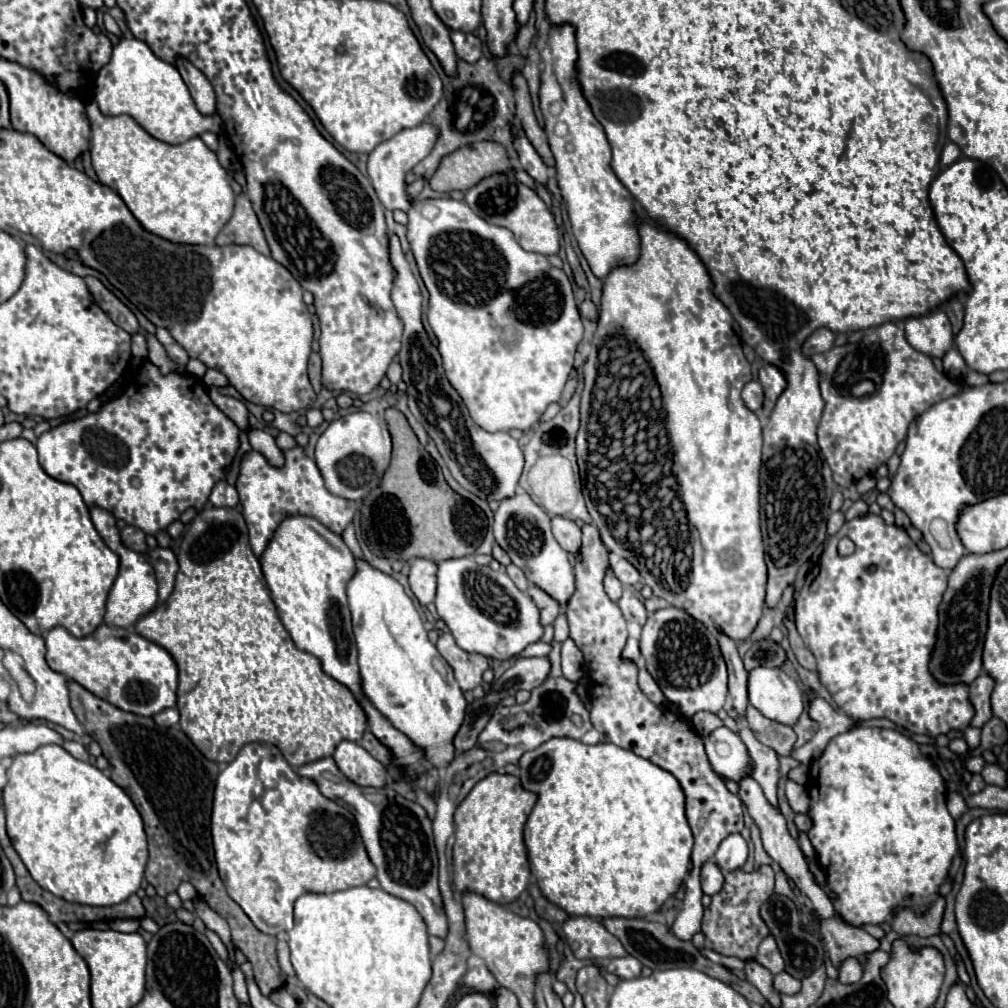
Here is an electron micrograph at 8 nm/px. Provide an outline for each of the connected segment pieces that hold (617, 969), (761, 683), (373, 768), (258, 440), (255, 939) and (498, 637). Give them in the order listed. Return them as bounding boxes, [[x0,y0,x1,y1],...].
[[606,955,642,979],[748,667,804,725],[334,741,388,787],[248,431,284,467],[70,681,284,995],[434,557,544,661]]

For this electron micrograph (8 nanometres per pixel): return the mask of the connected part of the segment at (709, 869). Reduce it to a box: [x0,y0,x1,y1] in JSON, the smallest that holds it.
[700,859,724,895]

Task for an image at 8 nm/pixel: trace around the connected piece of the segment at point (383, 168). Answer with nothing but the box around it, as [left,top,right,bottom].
[368,123,438,211]

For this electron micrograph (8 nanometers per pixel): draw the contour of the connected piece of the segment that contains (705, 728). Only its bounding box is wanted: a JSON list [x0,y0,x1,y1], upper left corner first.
[692,711,724,735]

